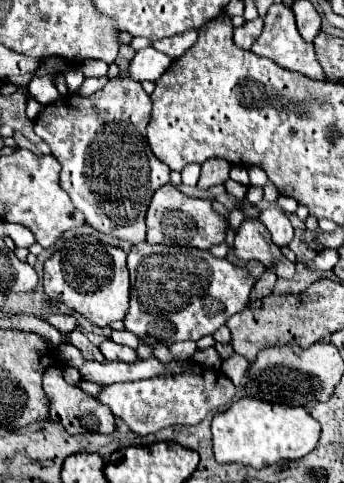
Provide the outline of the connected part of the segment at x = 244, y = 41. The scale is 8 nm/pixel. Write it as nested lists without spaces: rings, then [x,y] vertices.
[[[257,18],[257,20],[251,20],[251,22],[245,22],[241,28],[235,28],[235,44],[243,50],[249,50],[253,46],[253,42],[259,38],[263,30],[263,20]]]

